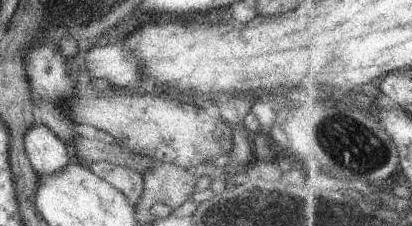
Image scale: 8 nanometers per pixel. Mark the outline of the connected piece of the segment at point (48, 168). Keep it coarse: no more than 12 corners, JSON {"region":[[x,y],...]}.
{"region":[[38,122],[23,147],[40,176],[60,172],[68,146]]}

